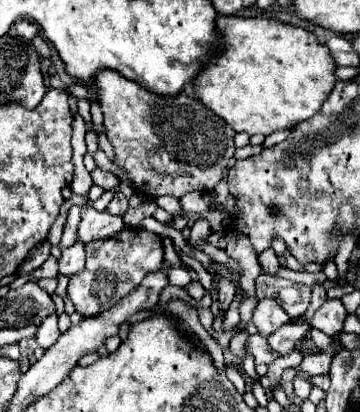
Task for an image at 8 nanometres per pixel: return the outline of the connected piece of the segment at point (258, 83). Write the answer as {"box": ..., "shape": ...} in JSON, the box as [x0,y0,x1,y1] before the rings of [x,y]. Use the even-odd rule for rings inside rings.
{"box":[191,16,337,136],"shape":[[[221,16],[215,20],[215,28],[219,32],[221,50],[205,62],[191,84],[195,88],[197,100],[223,118],[235,132],[247,132],[249,136],[269,136],[277,130],[293,128],[295,124],[309,120],[315,112],[319,112],[327,92],[331,92],[331,86],[337,80],[333,76],[335,60],[331,60],[327,46],[317,42],[315,34],[273,18]]]}

